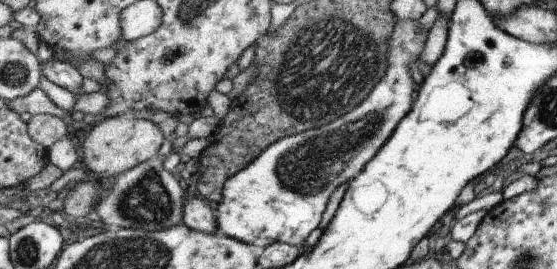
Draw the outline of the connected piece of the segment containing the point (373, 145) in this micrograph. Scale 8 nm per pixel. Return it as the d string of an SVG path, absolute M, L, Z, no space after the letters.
M401 21L394 24L392 31L389 35L388 40L388 59L385 74L375 83L375 86L371 89L371 92L362 100L354 109L345 113L343 116L336 118L330 123L315 127L314 129L309 129L306 131L301 131L300 133L295 133L292 135L282 136L275 142L272 142L265 150L262 150L247 166L244 166L241 170L238 170L235 174L228 176L223 184L222 191L220 192L220 198L217 201L217 207L215 208L214 225L216 226L217 232L228 237L233 237L234 239L240 240L241 242L250 244L253 248L257 248L258 251L264 249L268 244L274 242L282 242L290 244L291 246L297 246L301 244L307 238L307 235L314 228L318 228L319 220L321 220L321 214L323 214L323 209L325 208L325 203L331 193L345 180L351 180L357 173L363 168L363 165L380 149L380 146L389 138L392 134L395 125L409 112L409 107L411 106L411 82L412 76L408 71L410 67L408 64L417 60L418 55L423 48L426 35L421 34L417 30L417 21Z

